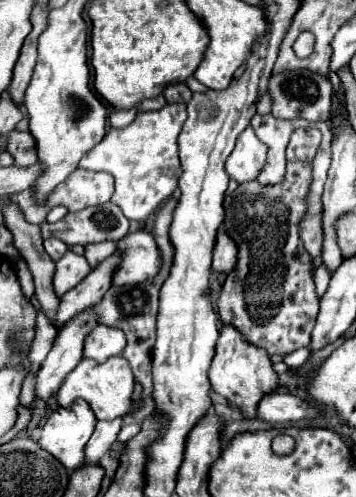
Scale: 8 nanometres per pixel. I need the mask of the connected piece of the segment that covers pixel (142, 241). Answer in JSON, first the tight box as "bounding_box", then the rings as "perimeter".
{"bounding_box":[114,231,162,285],"perimeter":[[[136,231],[126,235],[118,249],[124,251],[124,259],[114,273],[114,285],[130,285],[154,279],[162,267],[162,255],[156,247],[152,233]]]}

